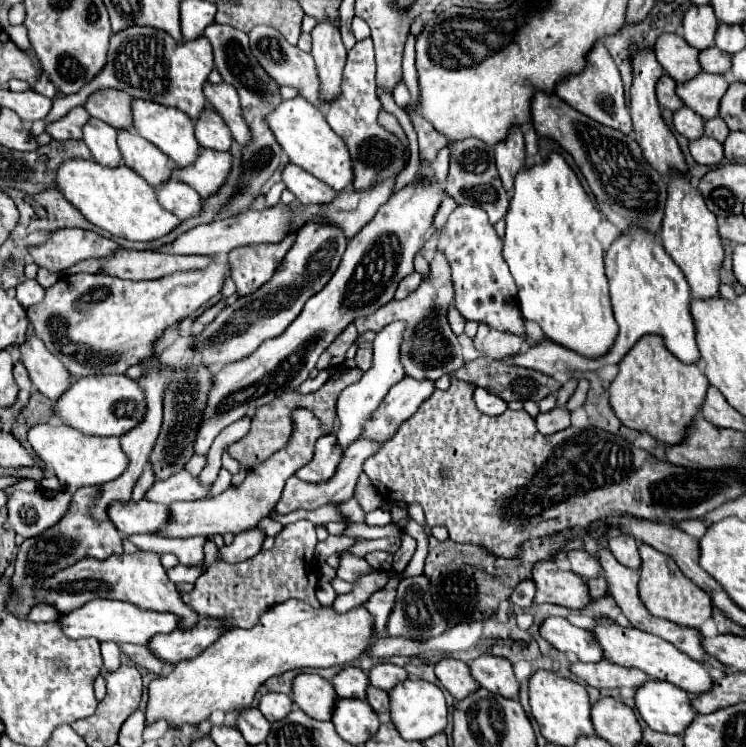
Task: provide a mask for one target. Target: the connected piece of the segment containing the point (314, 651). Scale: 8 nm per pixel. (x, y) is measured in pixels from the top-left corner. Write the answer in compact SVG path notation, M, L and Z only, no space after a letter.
M298 599L278 603L266 609L252 629L232 629L200 657L178 663L168 677L154 679L148 685L146 725L160 719L172 729L184 723L200 725L216 709L248 709L264 681L290 669L350 665L356 657L366 653L368 639L374 635L372 625L372 617L362 605L338 615L332 607L310 609L310 605Z

